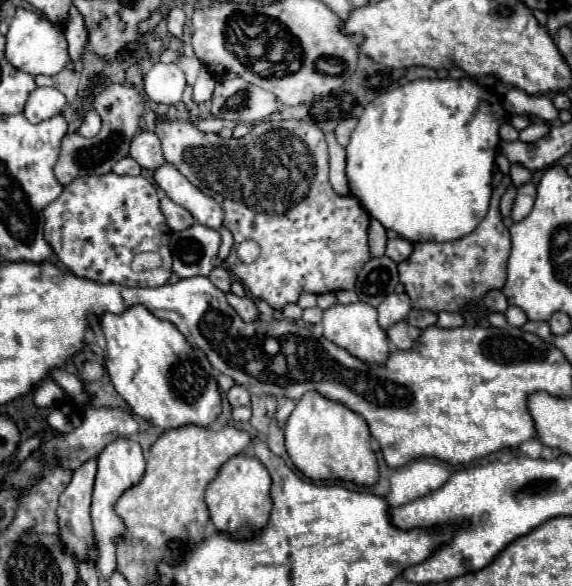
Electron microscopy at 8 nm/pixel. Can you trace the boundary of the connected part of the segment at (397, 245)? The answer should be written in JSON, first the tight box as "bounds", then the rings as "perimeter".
{"bounds":[385,238,413,262],"perimeter":[[[395,238],[387,242],[387,252],[385,256],[393,258],[393,262],[403,262],[409,258],[409,254],[413,252],[413,244],[405,238]]]}

